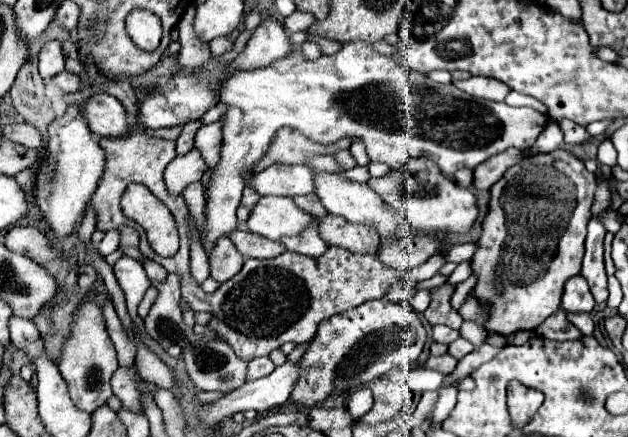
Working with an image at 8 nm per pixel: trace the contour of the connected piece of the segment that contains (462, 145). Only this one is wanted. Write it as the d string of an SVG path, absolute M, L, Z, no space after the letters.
M350 42L344 44L340 52L330 56L320 56L318 60L302 60L286 72L278 72L276 68L258 68L258 70L238 70L230 74L218 90L218 102L228 106L228 112L222 114L220 122L224 126L224 142L220 164L210 180L208 200L206 200L206 238L204 250L210 252L216 238L228 236L238 220L236 208L240 204L240 196L244 190L244 174L254 168L280 126L290 126L300 130L306 138L320 144L334 144L340 138L358 138L366 144L370 160L384 162L390 168L404 168L410 158L426 156L434 160L444 174L454 174L460 168L476 168L484 160L494 154L504 152L510 146L528 148L536 142L540 132L548 124L548 116L538 112L536 108L512 108L504 102L492 102L474 98L454 84L438 84L428 80L422 74L402 70L394 60L378 54L366 42Z

